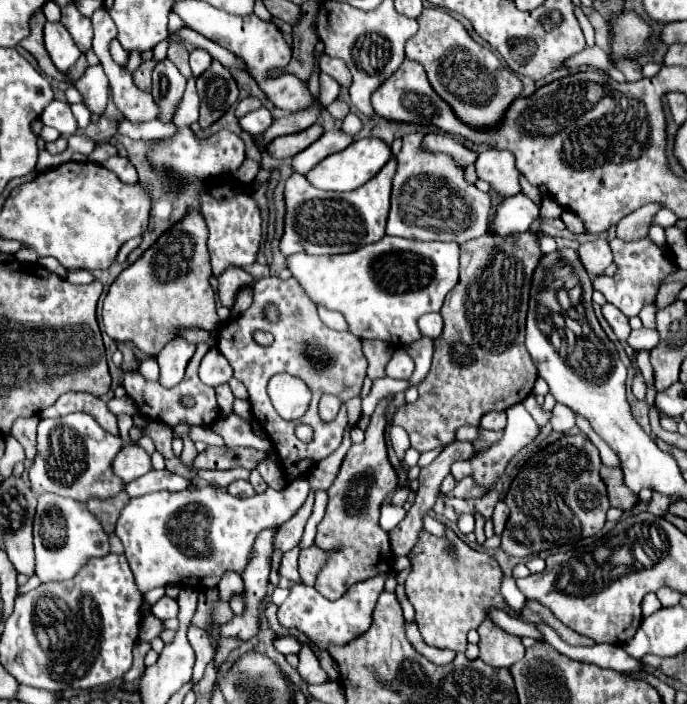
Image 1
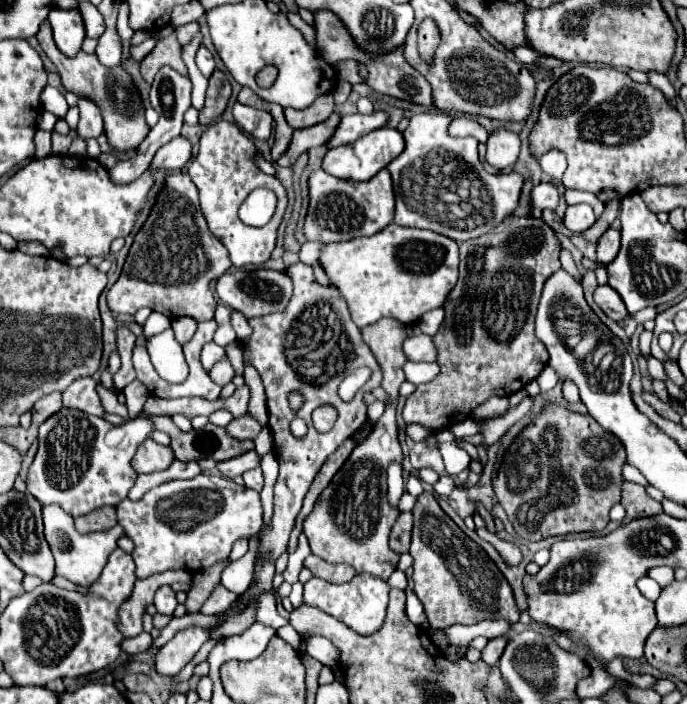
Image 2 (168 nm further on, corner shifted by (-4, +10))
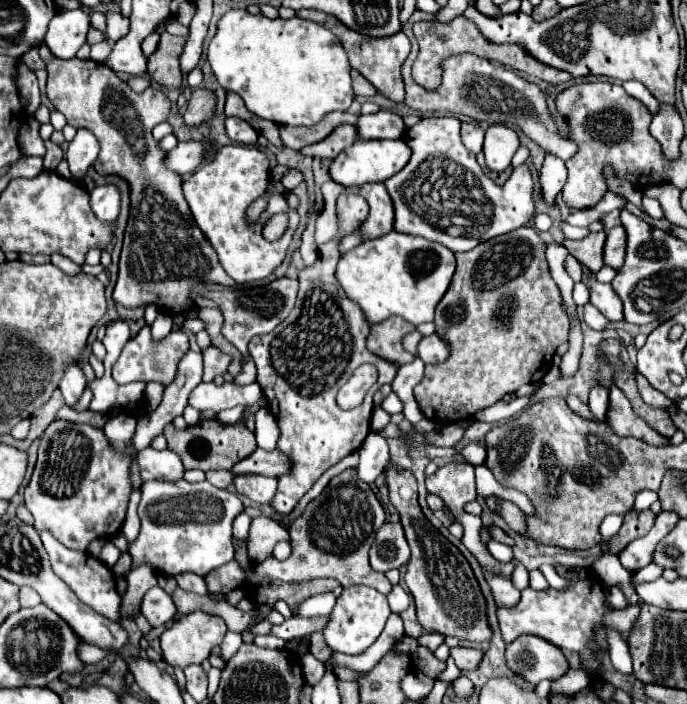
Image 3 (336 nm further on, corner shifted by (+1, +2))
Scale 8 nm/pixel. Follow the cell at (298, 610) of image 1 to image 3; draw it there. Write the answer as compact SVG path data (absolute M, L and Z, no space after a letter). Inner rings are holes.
M367 585L347 587L343 589L341 597L337 597L337 603L323 629L325 643L339 653L349 653L349 655L363 653L381 635L389 615L391 615L391 609L387 605L387 597L381 595L377 589L371 589Z

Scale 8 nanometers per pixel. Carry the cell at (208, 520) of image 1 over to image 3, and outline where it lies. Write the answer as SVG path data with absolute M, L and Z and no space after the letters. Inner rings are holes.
M147 481L141 485L141 491L141 531L139 537L129 545L129 553L133 557L131 569L149 565L155 573L171 577L187 571L203 577L211 569L221 567L233 559L235 551L231 525L235 517L245 511L241 499L235 493L219 489L209 481Z

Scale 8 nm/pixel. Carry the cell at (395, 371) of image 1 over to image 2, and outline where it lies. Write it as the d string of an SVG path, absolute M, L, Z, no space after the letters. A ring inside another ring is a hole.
M430 335L408 337L404 341L404 353L410 361L436 361L436 347Z

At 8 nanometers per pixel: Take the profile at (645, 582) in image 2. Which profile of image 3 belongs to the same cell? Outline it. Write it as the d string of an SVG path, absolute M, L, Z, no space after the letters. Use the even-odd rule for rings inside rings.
M609 587L609 589L607 589L607 601L609 601L611 607L615 607L615 609L621 609L621 607L627 605L627 597L623 595L621 587Z

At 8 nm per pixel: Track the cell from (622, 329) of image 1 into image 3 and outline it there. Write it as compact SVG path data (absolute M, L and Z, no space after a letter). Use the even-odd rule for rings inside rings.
M591 275L591 295L589 303L593 303L609 321L621 321L623 319L623 303L613 293L609 283L597 283Z

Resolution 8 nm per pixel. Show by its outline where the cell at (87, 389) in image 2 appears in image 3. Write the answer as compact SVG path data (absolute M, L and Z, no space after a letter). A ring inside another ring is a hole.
M71 365L65 371L65 377L59 383L59 389L61 389L63 397L65 397L65 403L71 405L71 407L81 399L85 387L87 387L87 379L85 379L85 375L83 375L79 365Z

